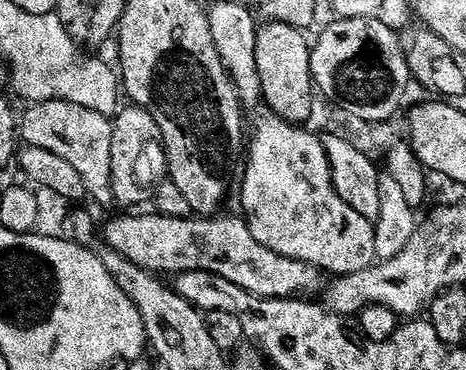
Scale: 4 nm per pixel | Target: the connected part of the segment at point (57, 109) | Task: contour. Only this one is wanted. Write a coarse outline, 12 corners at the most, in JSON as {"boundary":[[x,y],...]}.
{"boundary":[[36,102],[18,132],[64,158],[89,197],[112,204],[109,117]]}

